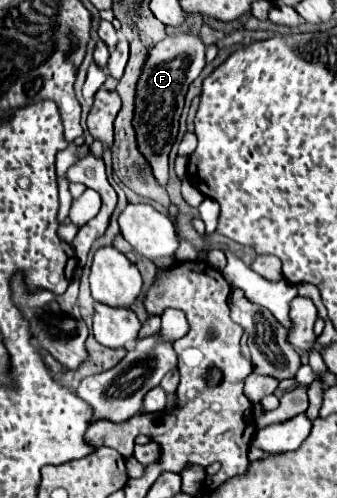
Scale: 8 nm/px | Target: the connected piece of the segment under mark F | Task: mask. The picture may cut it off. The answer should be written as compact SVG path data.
M192 30L166 36L148 50L136 84L136 106L132 126L136 130L136 144L140 154L148 160L152 174L160 186L168 184L168 156L178 134L178 120L184 106L184 96L192 80L202 72L206 64L206 46L200 34Z

